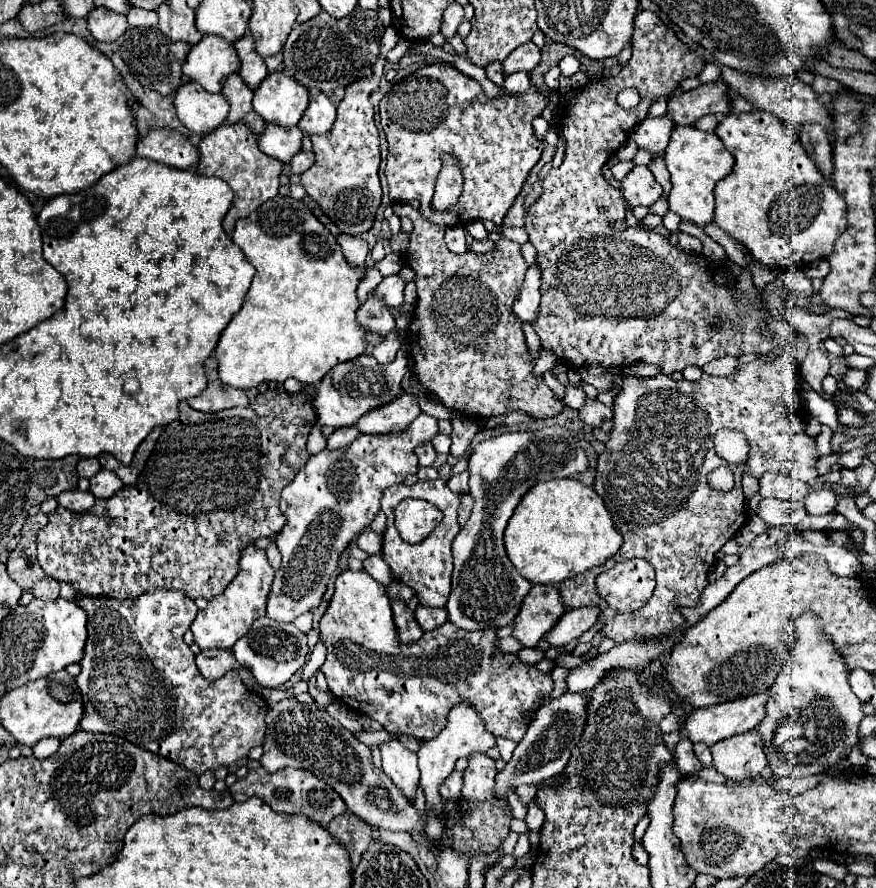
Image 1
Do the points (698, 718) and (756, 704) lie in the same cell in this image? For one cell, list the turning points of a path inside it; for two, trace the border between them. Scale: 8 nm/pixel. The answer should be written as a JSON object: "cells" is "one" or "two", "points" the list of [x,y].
{"cells":"one","points":[[724,717],[754,702]]}

